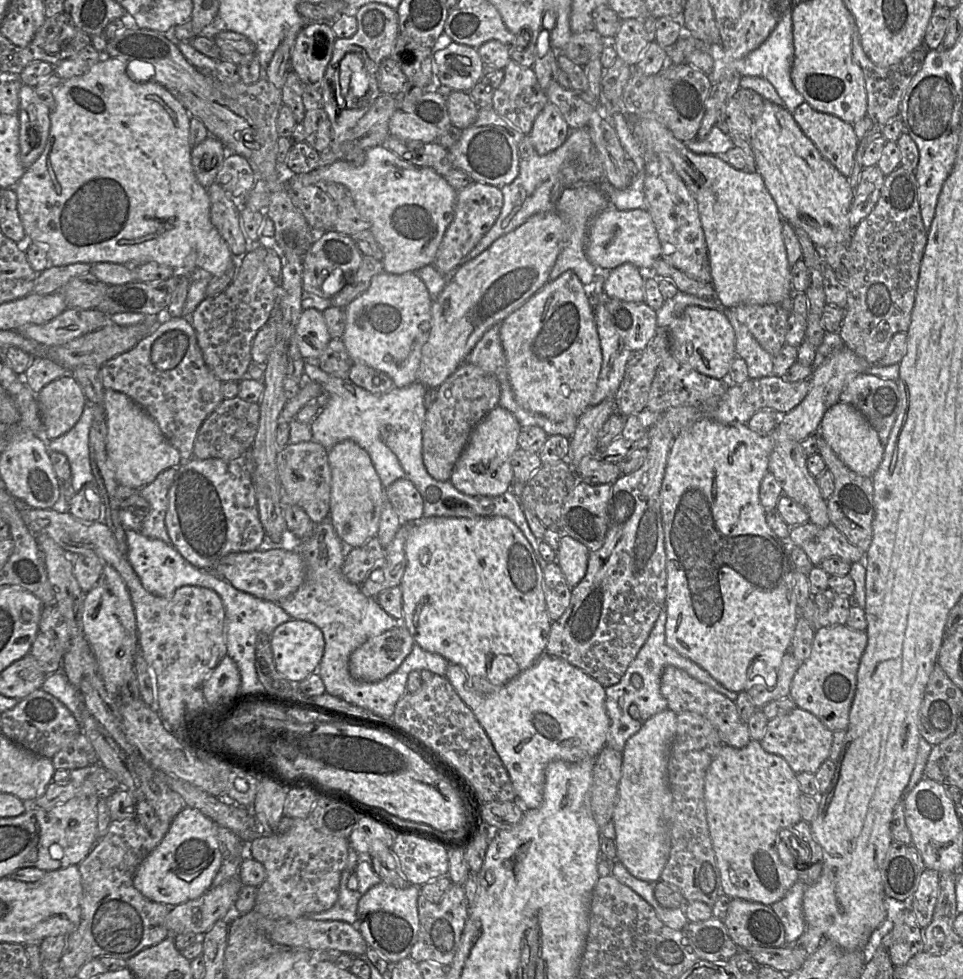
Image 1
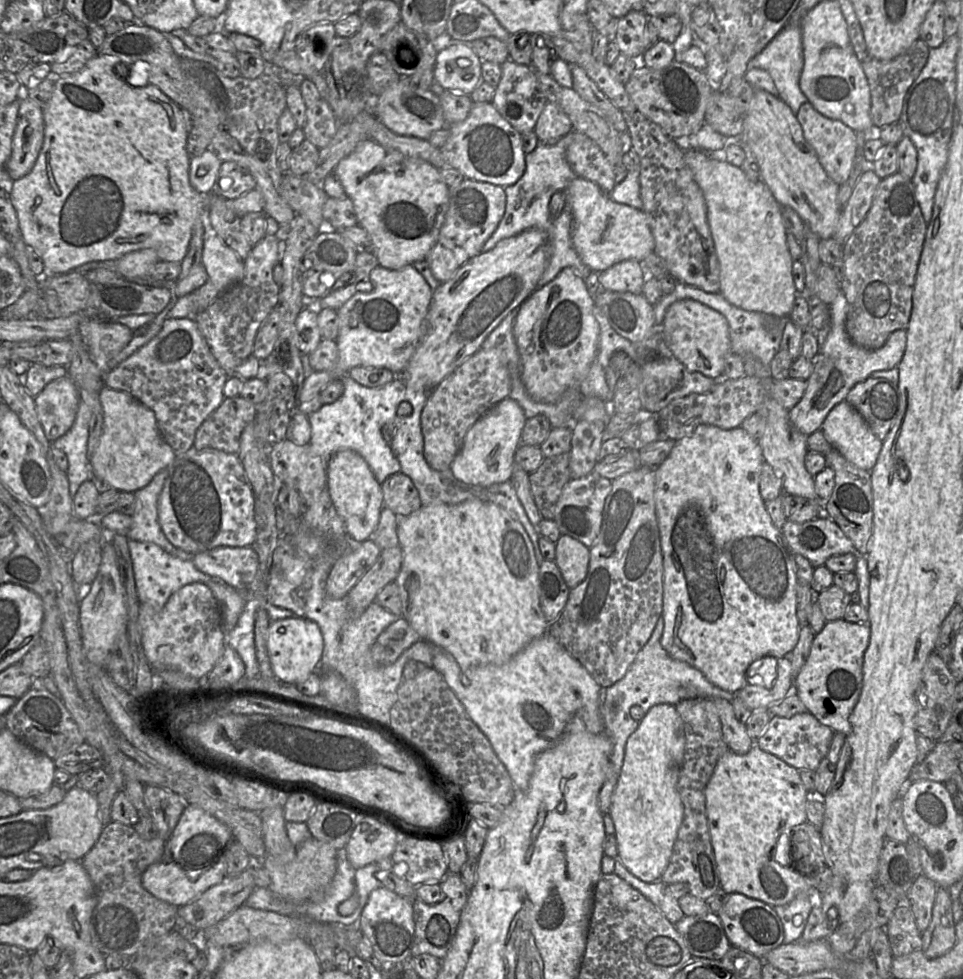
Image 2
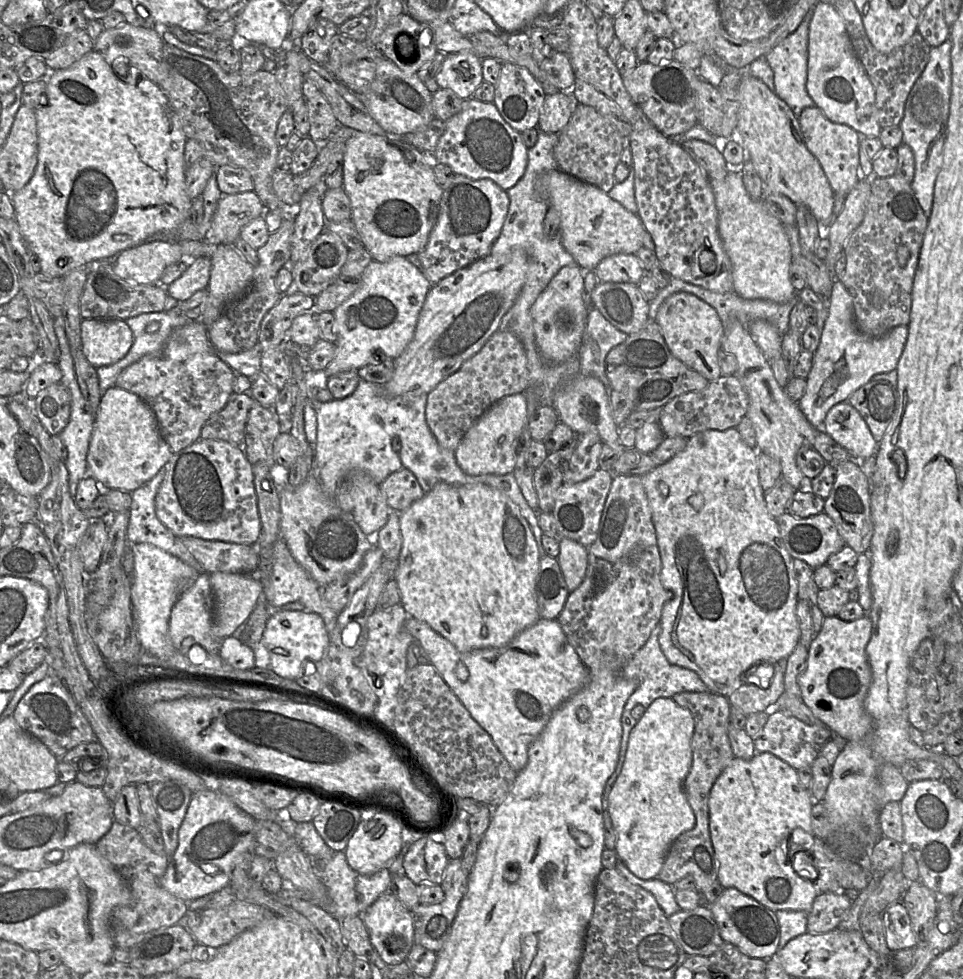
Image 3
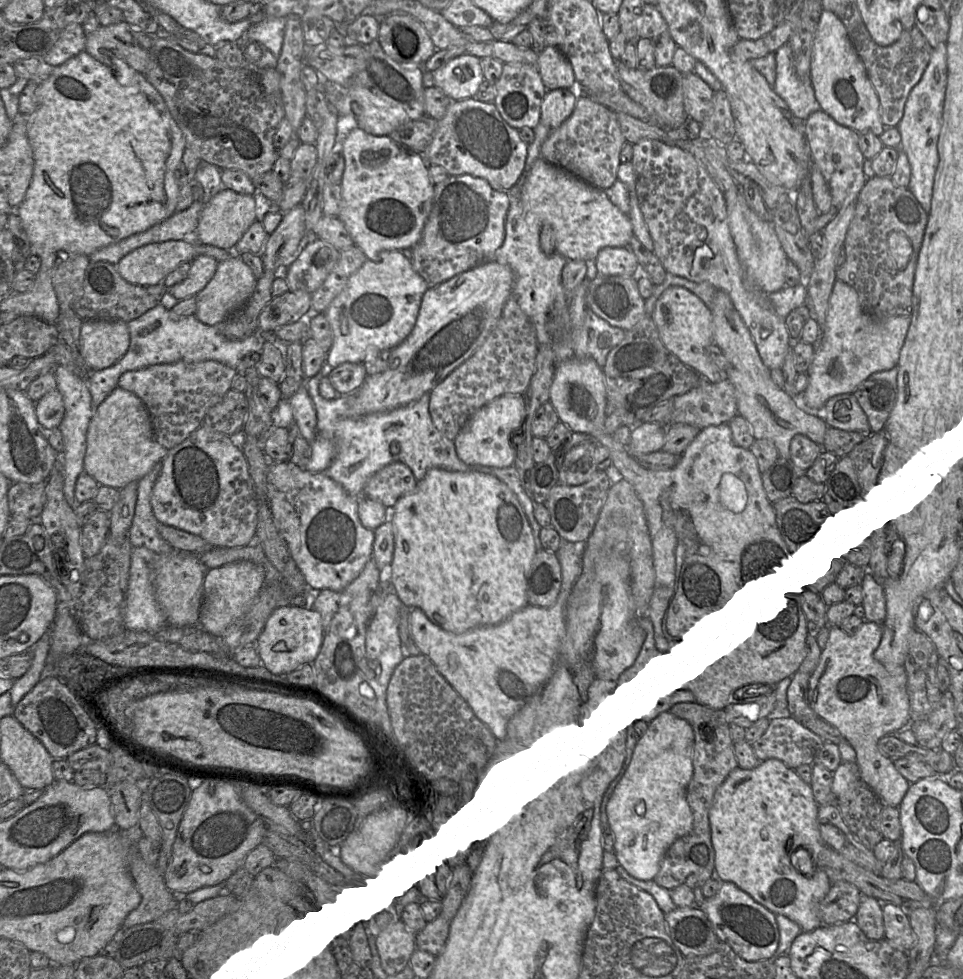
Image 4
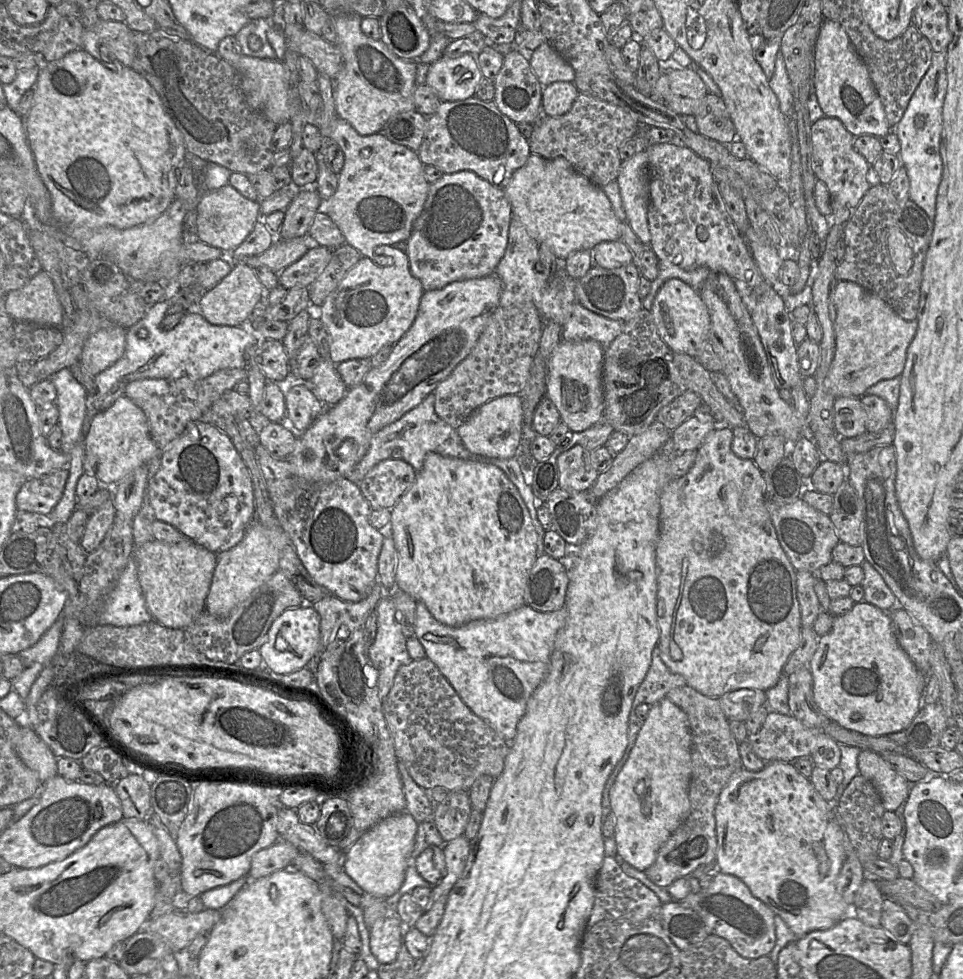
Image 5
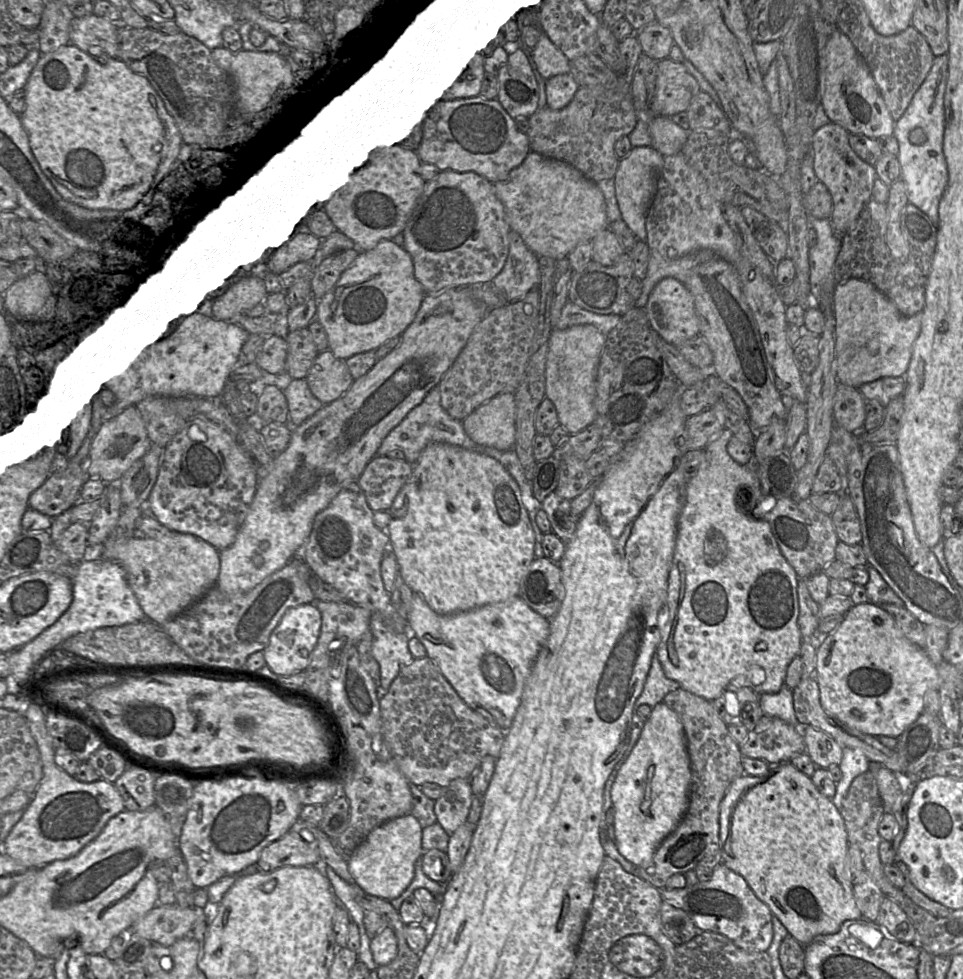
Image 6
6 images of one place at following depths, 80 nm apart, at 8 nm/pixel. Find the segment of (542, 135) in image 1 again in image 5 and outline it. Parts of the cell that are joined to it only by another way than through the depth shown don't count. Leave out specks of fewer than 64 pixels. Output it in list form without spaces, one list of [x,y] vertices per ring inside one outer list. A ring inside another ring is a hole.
[[[557,81],[543,88],[542,106],[548,116],[566,114],[579,94],[573,82]]]

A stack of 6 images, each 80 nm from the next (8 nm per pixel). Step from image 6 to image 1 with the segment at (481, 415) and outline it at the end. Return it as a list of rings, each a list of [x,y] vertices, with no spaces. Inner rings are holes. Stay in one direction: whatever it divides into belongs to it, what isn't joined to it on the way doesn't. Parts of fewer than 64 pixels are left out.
[[[497,405],[475,426],[467,445],[452,471],[450,482],[469,496],[495,497],[512,489],[514,483],[511,456],[518,449],[521,425],[507,409]]]

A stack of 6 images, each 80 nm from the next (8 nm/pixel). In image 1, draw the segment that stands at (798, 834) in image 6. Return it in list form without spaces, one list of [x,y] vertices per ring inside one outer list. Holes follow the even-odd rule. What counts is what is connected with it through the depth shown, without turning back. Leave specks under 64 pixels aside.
[[[754,739],[743,748],[722,745],[713,758],[705,776],[706,815],[721,887],[731,899],[741,898],[770,906],[799,880],[799,861],[792,853],[791,831],[786,829],[802,820],[799,809],[802,791],[796,775],[784,758],[765,751],[760,741]]]

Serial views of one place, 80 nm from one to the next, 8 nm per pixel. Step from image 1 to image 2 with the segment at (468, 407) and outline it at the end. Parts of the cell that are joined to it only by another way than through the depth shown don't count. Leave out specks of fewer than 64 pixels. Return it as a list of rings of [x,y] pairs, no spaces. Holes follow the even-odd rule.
[[[480,349],[443,379],[428,395],[421,414],[424,457],[436,471],[450,469],[472,425],[491,407],[508,397],[511,378],[496,349]]]

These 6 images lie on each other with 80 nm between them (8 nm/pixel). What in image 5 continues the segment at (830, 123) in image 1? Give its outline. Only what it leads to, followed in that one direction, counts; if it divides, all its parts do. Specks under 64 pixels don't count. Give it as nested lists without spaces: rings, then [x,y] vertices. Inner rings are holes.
[[[824,116],[811,125],[813,170],[816,178],[826,185],[830,194],[832,211],[831,215],[825,216],[829,229],[833,225],[845,225],[870,188],[866,179],[870,164],[854,149],[854,138],[842,122],[834,117]]]

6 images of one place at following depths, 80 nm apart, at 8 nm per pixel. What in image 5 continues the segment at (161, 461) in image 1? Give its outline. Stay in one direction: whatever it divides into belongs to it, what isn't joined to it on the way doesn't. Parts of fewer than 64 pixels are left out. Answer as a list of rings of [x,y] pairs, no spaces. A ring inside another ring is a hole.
[[[126,395],[91,420],[84,437],[84,472],[95,476],[103,486],[113,487],[137,467],[159,457],[162,450],[153,441],[147,418]]]

